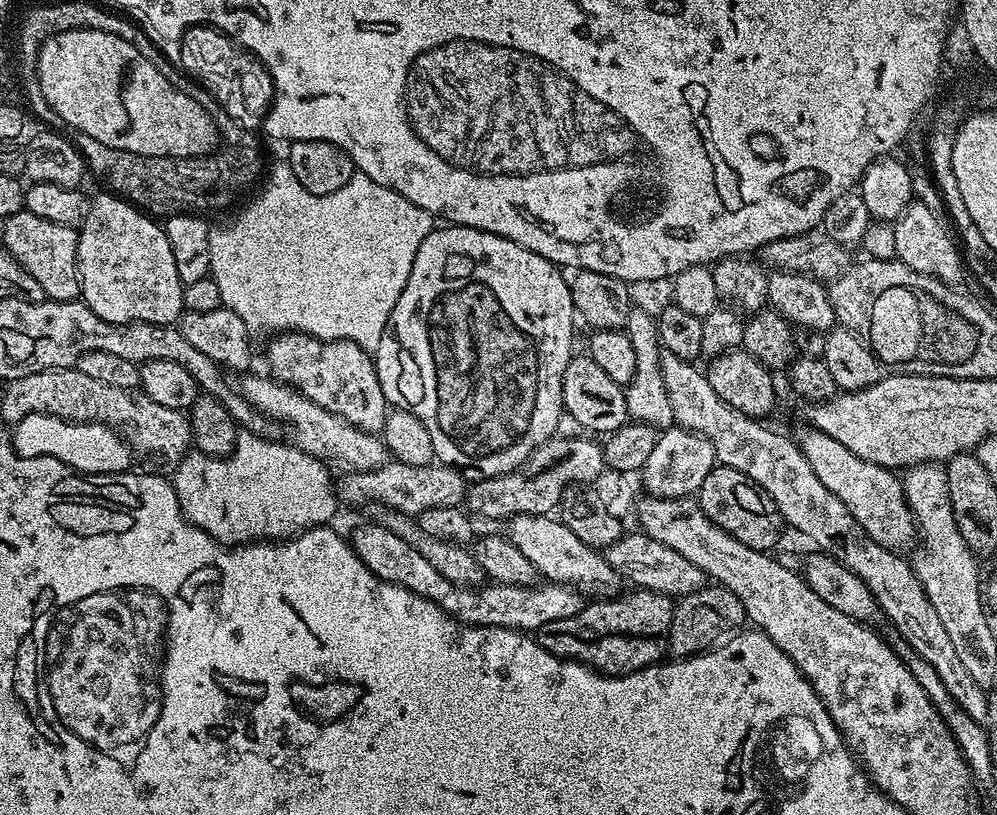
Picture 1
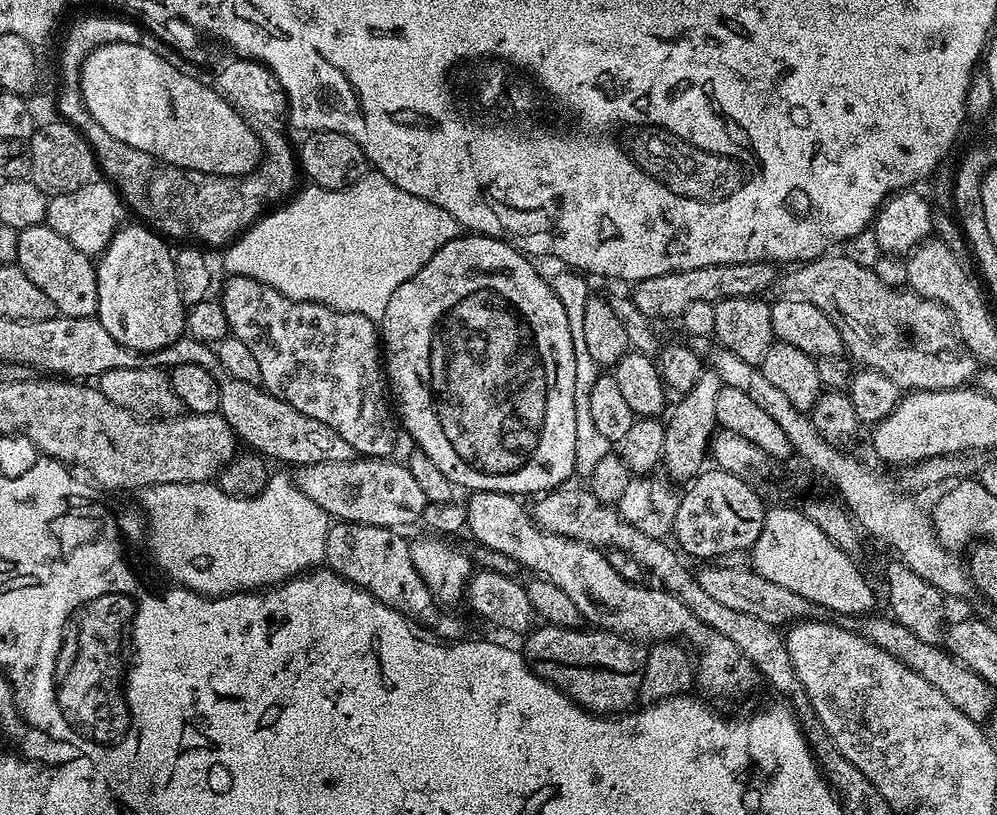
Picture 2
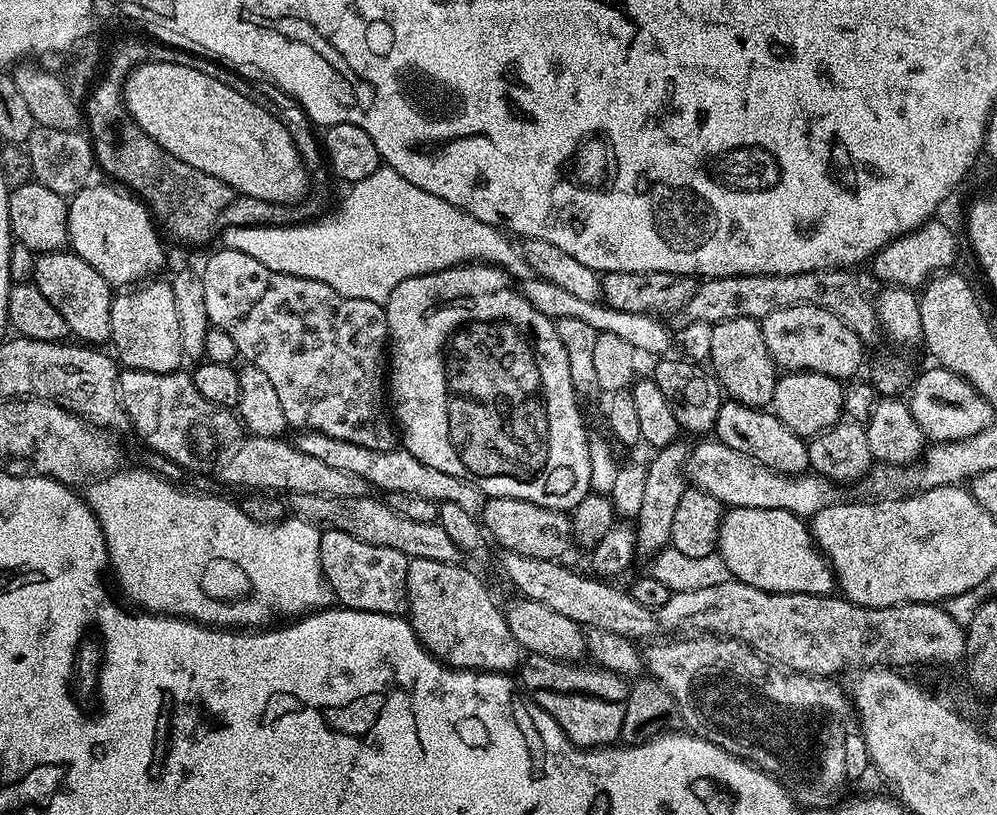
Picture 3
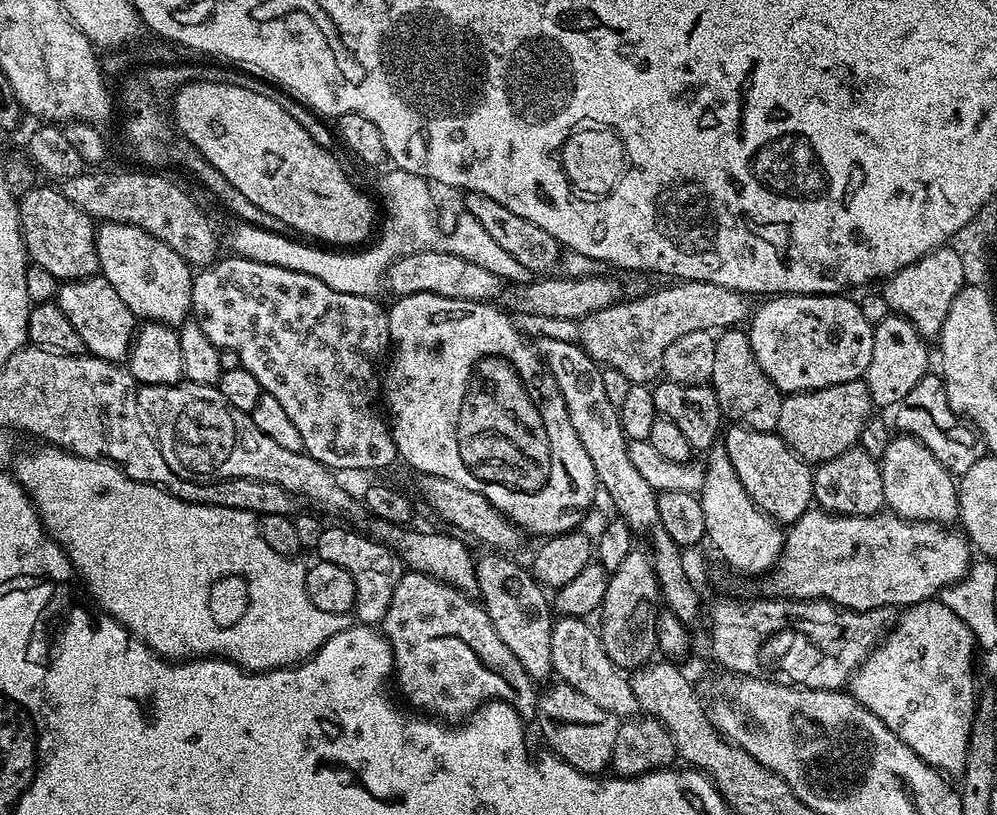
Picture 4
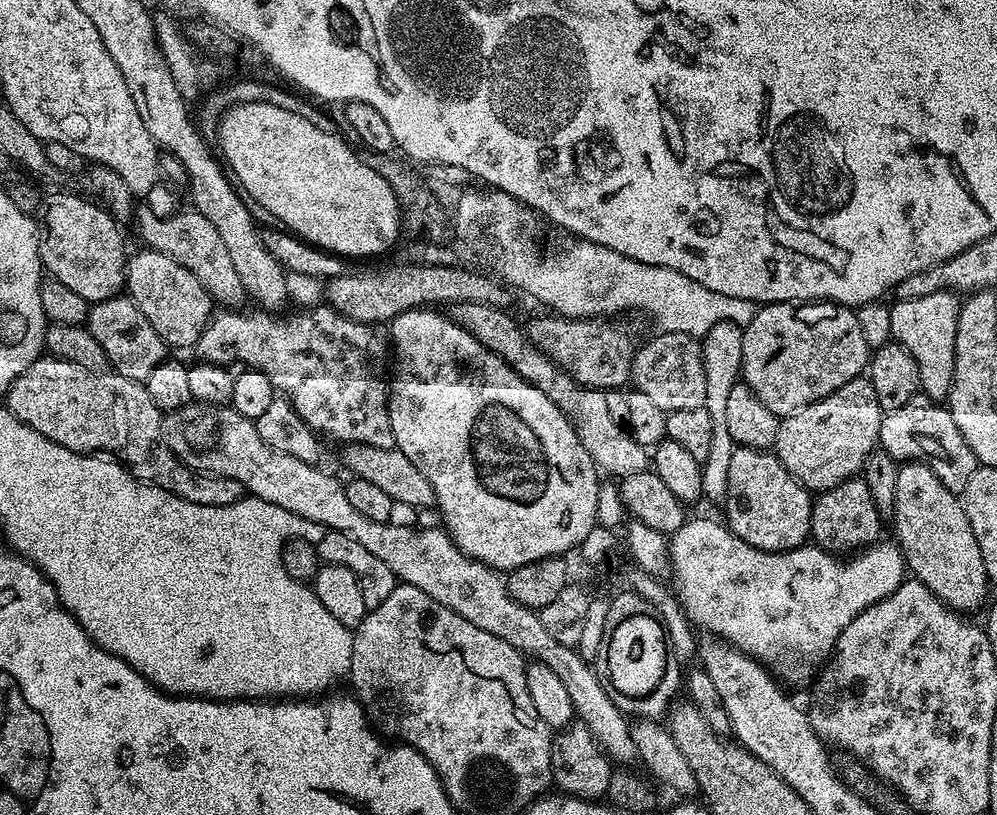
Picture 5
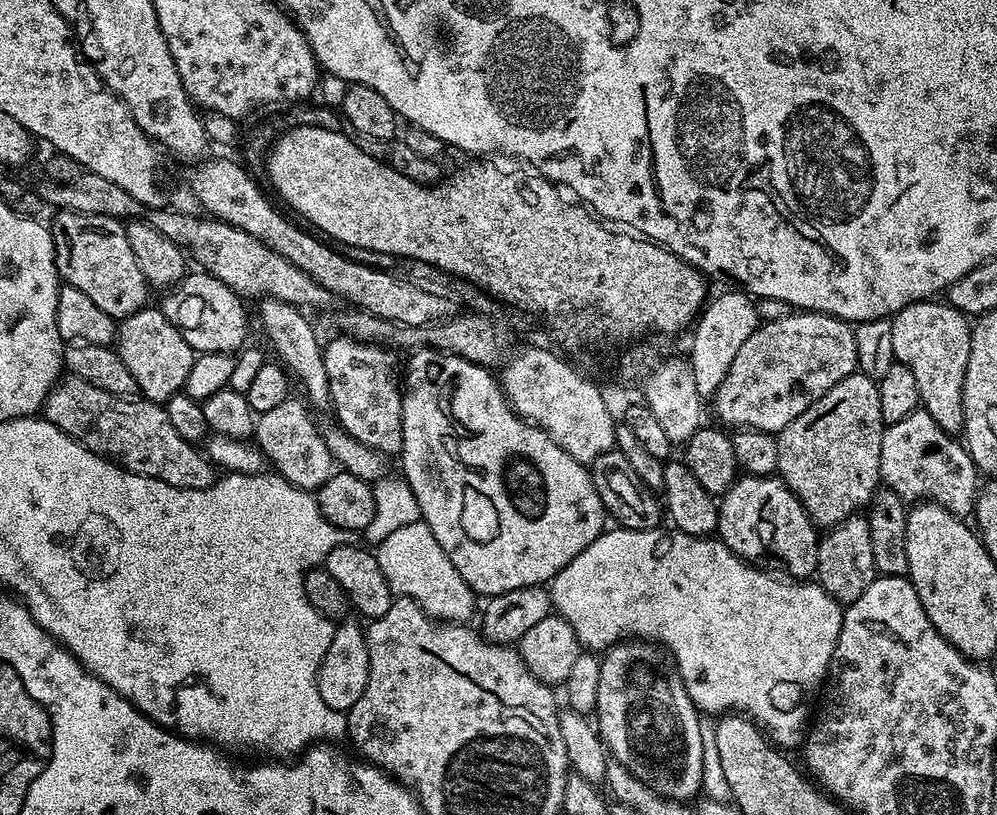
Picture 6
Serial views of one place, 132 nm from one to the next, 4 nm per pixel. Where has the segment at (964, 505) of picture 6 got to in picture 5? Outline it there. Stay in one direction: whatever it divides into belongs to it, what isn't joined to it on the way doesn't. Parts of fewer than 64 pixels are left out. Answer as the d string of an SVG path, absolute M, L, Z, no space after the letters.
M923 394L910 398L906 406L898 406L898 410L881 415L879 447L897 462L919 462L930 466L930 470L942 478L942 486L952 492L963 491L966 482L970 482L970 474L978 467L974 450L966 446L962 430L954 426L952 413L943 403Z

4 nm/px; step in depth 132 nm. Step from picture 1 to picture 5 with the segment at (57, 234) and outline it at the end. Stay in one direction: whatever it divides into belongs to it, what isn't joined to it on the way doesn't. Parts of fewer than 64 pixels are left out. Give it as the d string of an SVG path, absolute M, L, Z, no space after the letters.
M124 294L95 301L88 309L86 326L101 344L102 350L106 350L109 369L117 372L122 378L147 382L150 374L154 374L156 367L170 352L169 345L164 343L158 330L150 326L146 314L142 314L136 303Z

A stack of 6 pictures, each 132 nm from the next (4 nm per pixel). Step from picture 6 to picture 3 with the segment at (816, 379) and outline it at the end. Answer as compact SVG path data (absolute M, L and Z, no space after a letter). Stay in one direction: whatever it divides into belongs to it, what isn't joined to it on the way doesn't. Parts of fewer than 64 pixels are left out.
M805 304L790 306L786 310L774 310L774 314L760 321L760 329L762 338L766 338L766 350L770 350L777 369L789 372L817 372L841 382L848 382L857 375L855 372L864 364L865 341L860 340L858 334L854 334L854 330L850 330L850 326L842 322L842 318L830 314L830 310L822 310L818 306Z

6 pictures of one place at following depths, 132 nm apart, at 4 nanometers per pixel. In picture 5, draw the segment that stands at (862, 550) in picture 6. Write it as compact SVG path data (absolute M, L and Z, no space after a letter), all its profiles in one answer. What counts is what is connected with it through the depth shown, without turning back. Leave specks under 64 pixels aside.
M853 478L819 493L813 499L810 514L810 536L816 547L824 548L833 554L852 554L881 539L881 514L874 504L870 486L863 478Z

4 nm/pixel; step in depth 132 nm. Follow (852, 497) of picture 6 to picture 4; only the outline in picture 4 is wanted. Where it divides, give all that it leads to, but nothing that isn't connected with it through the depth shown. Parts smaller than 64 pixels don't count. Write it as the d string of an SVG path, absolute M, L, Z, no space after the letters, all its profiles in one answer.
M863 379L842 382L813 392L785 395L776 432L787 442L788 449L795 456L801 456L807 464L825 464L830 458L838 458L838 454L857 447L862 428L873 412L870 390Z

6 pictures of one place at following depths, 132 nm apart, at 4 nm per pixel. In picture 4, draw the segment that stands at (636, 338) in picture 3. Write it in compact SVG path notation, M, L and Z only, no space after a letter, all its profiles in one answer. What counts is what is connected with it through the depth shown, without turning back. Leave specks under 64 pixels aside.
M420 251L412 255L402 256L388 268L385 283L397 297L414 293L434 293L440 297L455 300L482 300L485 302L497 299L504 289L504 281L500 276L485 270L477 263L469 262L458 255L434 251Z

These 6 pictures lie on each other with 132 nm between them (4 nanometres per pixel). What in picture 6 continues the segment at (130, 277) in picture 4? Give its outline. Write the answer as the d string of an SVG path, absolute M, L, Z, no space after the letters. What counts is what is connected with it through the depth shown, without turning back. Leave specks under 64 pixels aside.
M203 270L189 271L165 296L168 297L162 303L164 317L180 331L182 338L186 338L186 342L190 342L190 346L198 354L236 354L249 343L248 314L243 306L245 303L234 290L230 290L230 286L226 286L210 273Z

